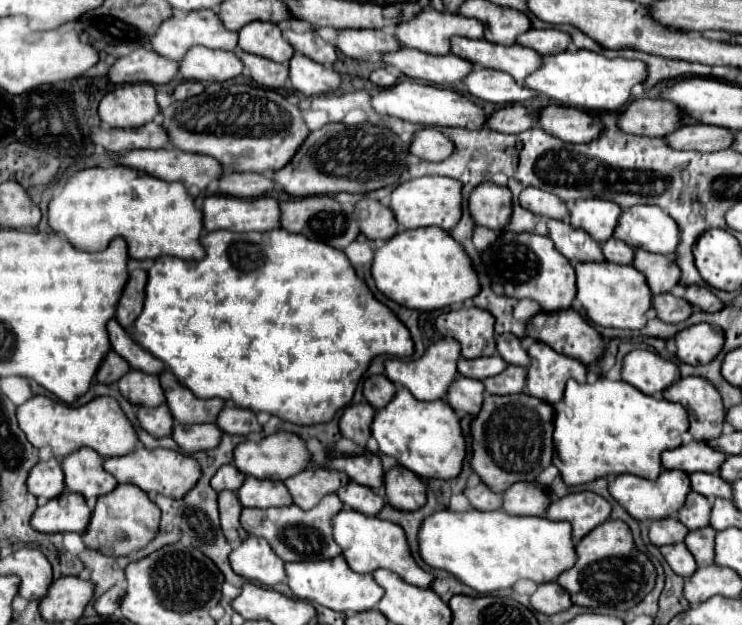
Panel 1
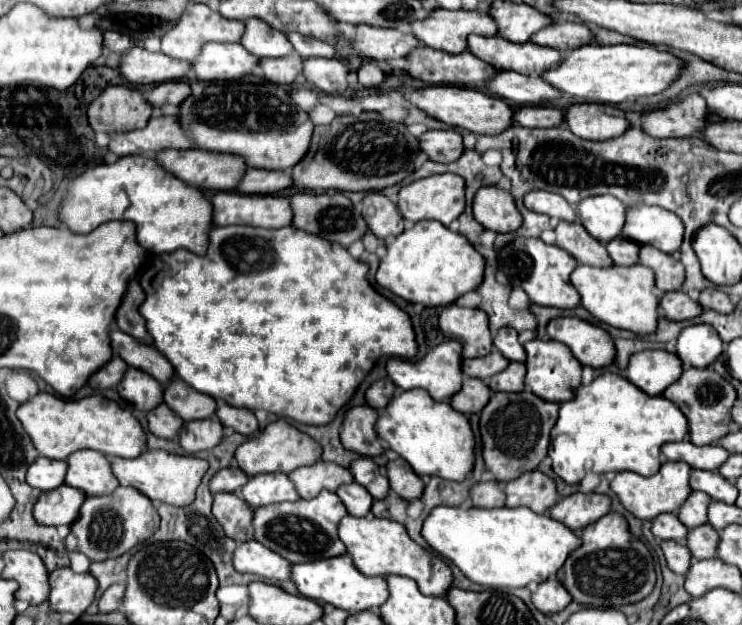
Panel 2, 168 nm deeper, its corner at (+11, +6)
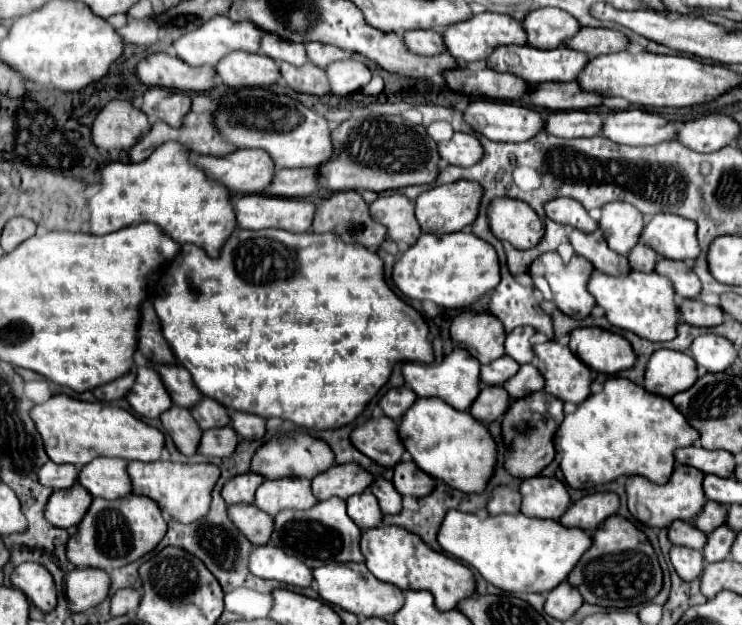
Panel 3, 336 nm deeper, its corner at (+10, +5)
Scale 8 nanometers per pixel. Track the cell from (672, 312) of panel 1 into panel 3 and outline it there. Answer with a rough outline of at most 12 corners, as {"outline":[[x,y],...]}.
{"outline":[[681,299],[681,321],[715,327],[725,321],[717,305]]}

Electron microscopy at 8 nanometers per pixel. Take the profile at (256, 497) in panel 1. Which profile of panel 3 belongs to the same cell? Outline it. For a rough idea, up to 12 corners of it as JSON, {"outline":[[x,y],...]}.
{"outline":[[309,479],[263,481],[253,501],[275,515],[317,503]]}

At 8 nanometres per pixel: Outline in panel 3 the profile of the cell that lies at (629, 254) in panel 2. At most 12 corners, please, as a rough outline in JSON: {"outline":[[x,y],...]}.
{"outline":[[637,243],[627,255],[631,269],[653,271],[659,255]]}

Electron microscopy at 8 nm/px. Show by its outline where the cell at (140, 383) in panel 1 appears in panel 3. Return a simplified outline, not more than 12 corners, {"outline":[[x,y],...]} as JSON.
{"outline":[[137,369],[125,397],[135,413],[159,417],[173,405],[159,373]]}

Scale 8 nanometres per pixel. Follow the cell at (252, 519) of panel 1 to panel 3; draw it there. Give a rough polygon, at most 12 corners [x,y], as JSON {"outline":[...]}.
{"outline":[[345,501],[277,513],[271,543],[315,569],[363,563]]}

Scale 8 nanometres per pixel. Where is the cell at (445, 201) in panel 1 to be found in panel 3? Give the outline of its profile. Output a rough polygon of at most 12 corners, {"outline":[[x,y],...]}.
{"outline":[[455,181],[423,191],[423,233],[453,233],[477,217],[481,185]]}

